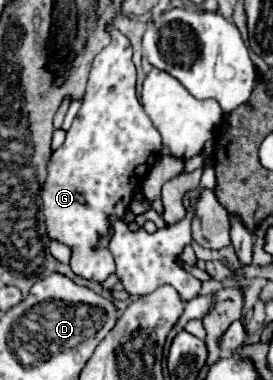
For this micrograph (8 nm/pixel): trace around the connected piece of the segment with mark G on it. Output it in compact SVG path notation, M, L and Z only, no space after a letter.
M110 28L112 42L106 46L92 62L88 88L84 94L84 104L78 110L72 128L66 132L64 144L50 154L48 160L48 176L42 186L42 200L44 200L44 220L46 220L46 234L50 240L62 242L72 248L72 272L84 280L102 282L114 272L114 260L106 250L104 240L108 240L108 226L110 216L122 218L134 200L136 192L140 192L144 178L156 164L158 156L162 154L162 138L148 114L144 112L138 96L136 96L136 66L132 62L132 46L130 40Z

